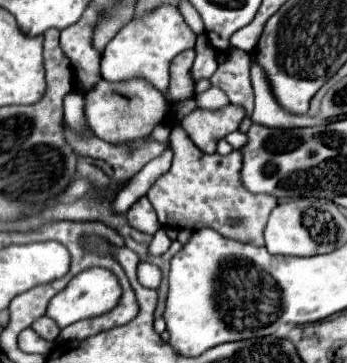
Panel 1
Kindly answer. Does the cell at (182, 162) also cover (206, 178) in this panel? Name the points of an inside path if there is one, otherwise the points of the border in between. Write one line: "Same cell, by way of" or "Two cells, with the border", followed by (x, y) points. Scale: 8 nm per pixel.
Same cell, by way of (192, 175)

